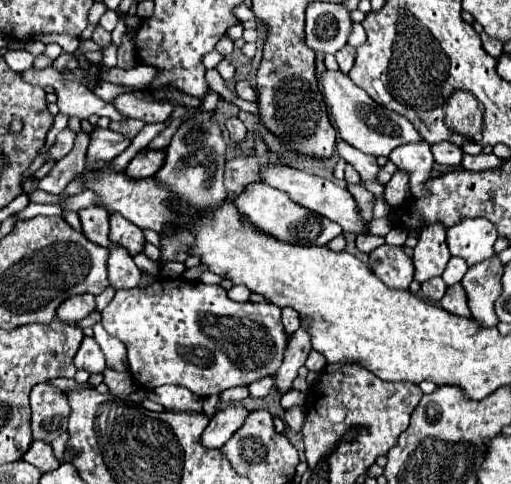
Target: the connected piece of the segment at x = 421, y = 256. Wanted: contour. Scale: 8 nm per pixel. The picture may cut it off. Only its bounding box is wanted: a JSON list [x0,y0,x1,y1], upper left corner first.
[413,224,451,282]

